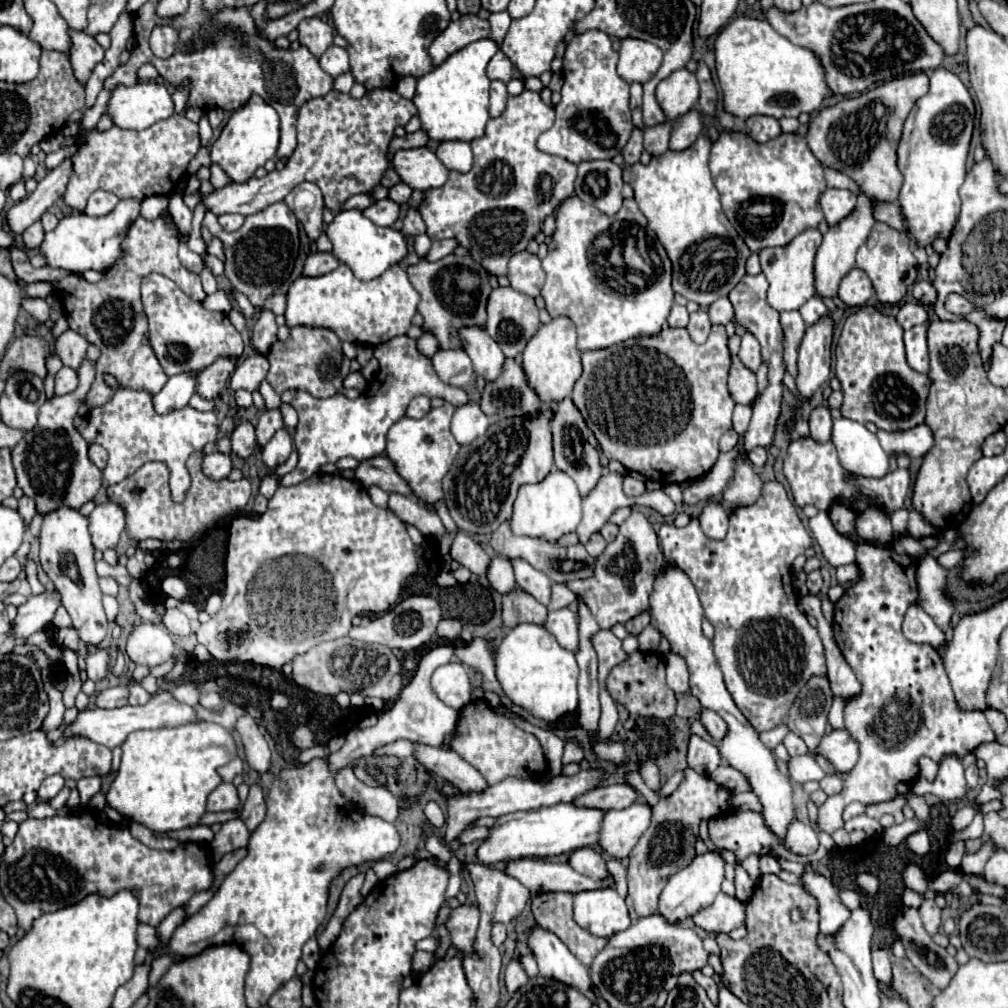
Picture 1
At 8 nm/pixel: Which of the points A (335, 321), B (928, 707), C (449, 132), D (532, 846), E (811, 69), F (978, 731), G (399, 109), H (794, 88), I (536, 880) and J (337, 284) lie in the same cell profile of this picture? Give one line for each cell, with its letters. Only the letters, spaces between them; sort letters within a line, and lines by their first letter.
A J
B F
C
D
E H
G
I

